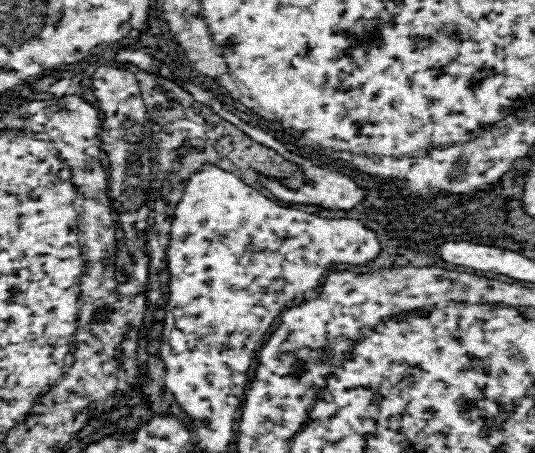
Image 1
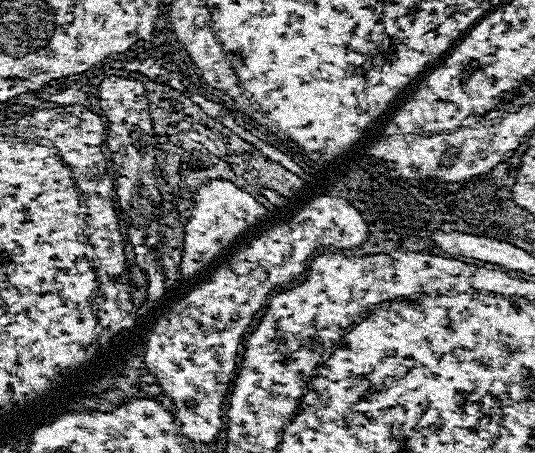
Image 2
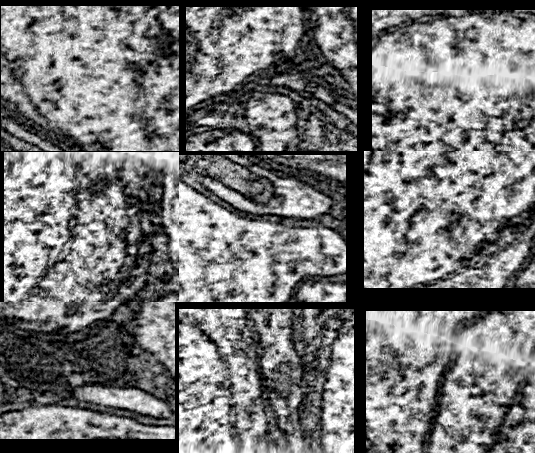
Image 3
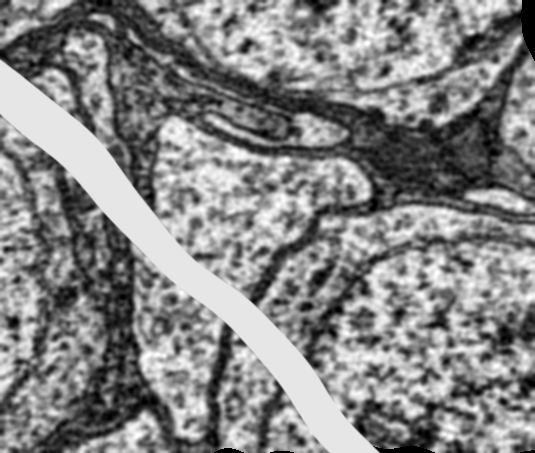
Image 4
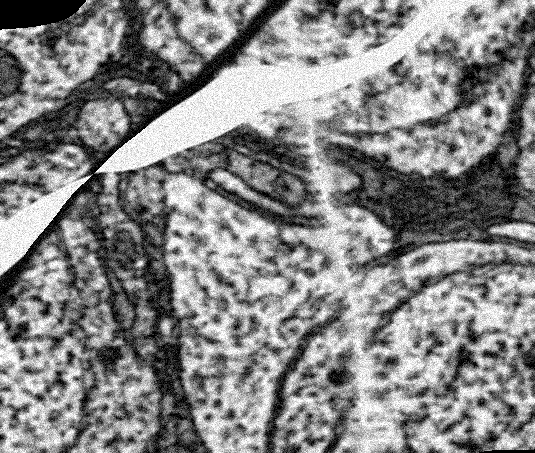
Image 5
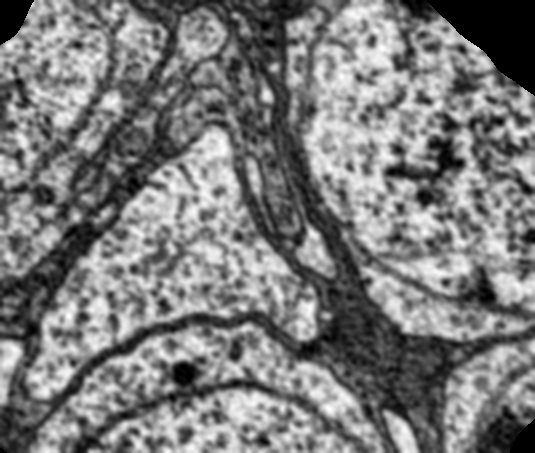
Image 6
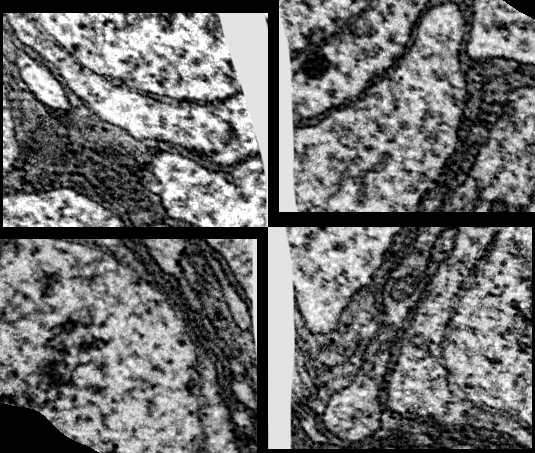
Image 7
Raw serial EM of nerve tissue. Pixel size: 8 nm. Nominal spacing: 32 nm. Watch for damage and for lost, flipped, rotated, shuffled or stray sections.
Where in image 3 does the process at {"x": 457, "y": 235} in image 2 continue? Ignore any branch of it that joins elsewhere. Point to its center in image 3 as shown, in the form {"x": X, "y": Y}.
{"x": 123, "y": 398}

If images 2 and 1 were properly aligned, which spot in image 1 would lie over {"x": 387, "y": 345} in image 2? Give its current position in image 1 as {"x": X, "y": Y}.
{"x": 396, "y": 356}

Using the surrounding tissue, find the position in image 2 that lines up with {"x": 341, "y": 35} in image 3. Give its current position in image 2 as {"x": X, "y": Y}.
{"x": 197, "y": 22}

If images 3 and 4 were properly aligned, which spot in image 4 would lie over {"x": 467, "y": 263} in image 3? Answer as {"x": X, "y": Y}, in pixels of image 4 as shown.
{"x": 462, "y": 59}

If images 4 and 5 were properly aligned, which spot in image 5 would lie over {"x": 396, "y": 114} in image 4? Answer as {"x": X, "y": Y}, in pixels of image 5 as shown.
{"x": 407, "y": 161}

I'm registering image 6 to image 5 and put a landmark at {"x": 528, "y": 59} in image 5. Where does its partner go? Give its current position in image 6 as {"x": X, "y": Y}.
{"x": 532, "y": 330}

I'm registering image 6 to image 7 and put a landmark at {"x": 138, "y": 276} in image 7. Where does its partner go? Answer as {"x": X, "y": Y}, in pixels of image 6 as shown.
{"x": 347, "y": 229}

